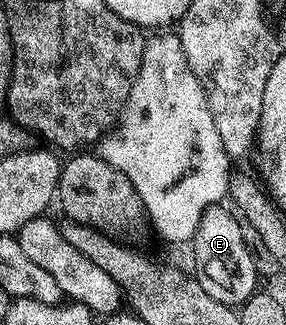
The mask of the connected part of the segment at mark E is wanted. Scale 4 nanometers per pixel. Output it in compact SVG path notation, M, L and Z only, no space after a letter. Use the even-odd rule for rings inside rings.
M219 203L206 209L199 219L199 227L195 231L190 248L192 247L196 265L194 273L202 289L216 301L238 307L249 300L257 290L256 283L260 281L260 276L256 272L245 238L242 237L239 218L227 206L225 207Z

